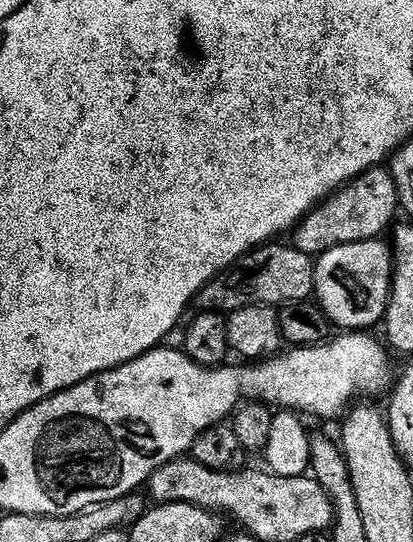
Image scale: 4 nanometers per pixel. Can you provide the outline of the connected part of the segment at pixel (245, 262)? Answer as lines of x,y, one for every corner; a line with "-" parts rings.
270,243
259,249
252,249
231,268
211,279
197,293
196,308
206,313
228,315
252,305
280,307
310,300
314,296
315,287
314,258
293,248
292,244
277,244
281,243

